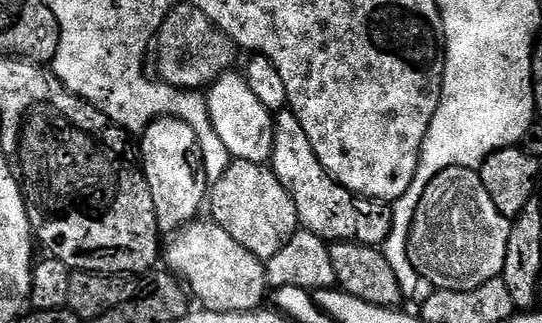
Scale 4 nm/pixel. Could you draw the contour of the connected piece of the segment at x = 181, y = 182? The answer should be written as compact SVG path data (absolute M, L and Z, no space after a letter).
M163 117L149 128L148 136L150 140L146 143L146 163L148 168L148 178L154 188L154 194L161 210L164 212L164 223L175 229L181 229L187 225L193 224L198 215L198 210L202 207L202 202L208 199L208 176L206 168L200 162L200 143L195 138L195 128L189 123L175 121L170 117Z

